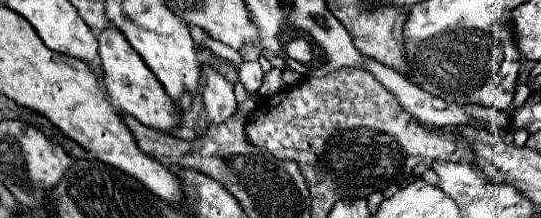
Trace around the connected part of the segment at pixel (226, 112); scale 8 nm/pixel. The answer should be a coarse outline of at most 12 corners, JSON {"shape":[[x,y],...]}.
{"shape":[[206,68],[208,124],[236,112],[234,86]]}

